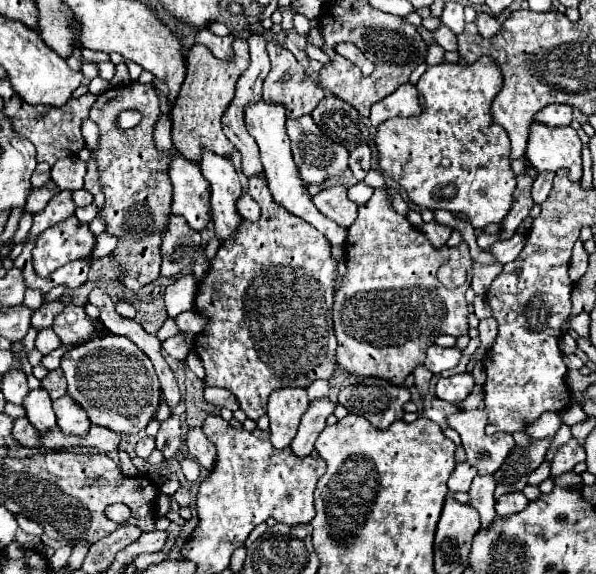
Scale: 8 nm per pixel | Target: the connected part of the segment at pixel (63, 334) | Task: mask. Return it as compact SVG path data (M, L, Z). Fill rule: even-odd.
M67 303L65 309L55 317L53 331L59 335L59 339L65 345L79 345L79 343L85 343L85 341L93 339L99 331L97 329L99 325L101 325L101 331L109 333L103 323L99 323L97 319L93 319L85 313L85 307Z

